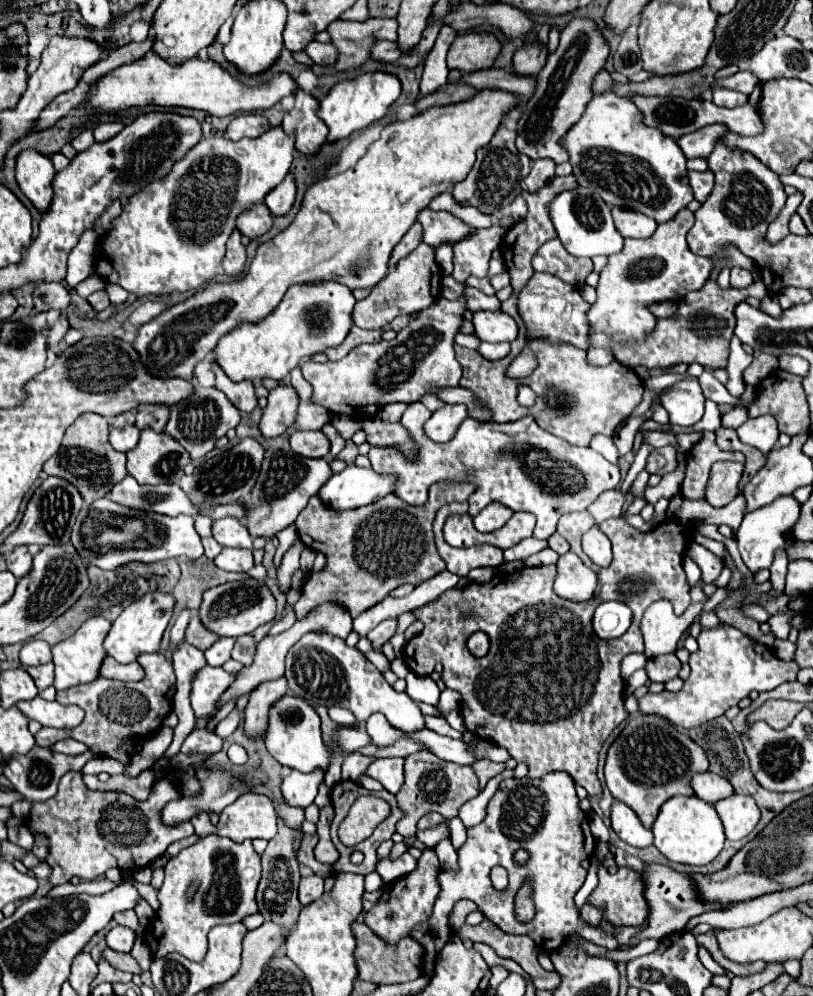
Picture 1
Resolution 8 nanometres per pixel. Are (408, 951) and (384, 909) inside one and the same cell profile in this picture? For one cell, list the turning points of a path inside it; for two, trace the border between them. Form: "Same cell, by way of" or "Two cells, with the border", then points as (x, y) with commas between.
Two cells, with the border (365, 923), (381, 940), (383, 940), (384, 943), (387, 943), (392, 947), (397, 947), (404, 939), (411, 937)

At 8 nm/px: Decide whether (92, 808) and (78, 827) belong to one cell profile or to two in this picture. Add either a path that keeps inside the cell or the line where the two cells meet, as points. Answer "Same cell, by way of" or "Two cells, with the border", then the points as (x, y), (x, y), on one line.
Same cell, by way of (87, 818)

